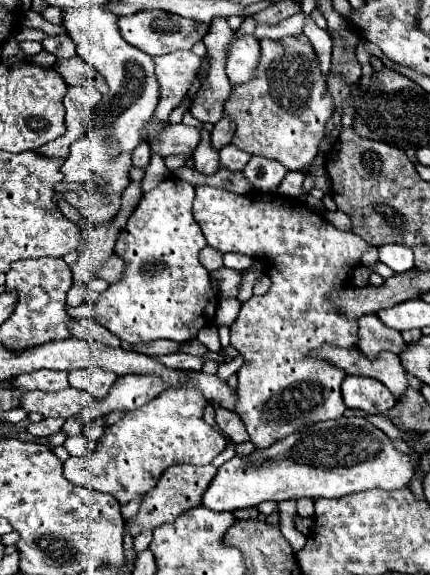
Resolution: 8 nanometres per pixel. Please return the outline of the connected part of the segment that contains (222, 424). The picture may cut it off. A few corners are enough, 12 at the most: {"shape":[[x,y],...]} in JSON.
{"shape":[[227,409],[215,411],[219,429],[233,441],[249,441],[239,417]]}

